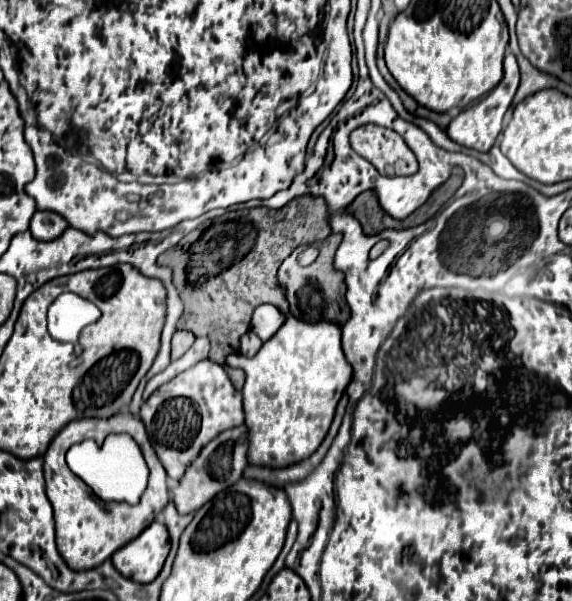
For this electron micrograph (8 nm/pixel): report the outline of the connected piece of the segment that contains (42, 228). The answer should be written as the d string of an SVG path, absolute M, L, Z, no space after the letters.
M36 211L30 223L30 233L38 241L54 241L64 233L66 227L68 227L68 221L58 217L58 213Z

